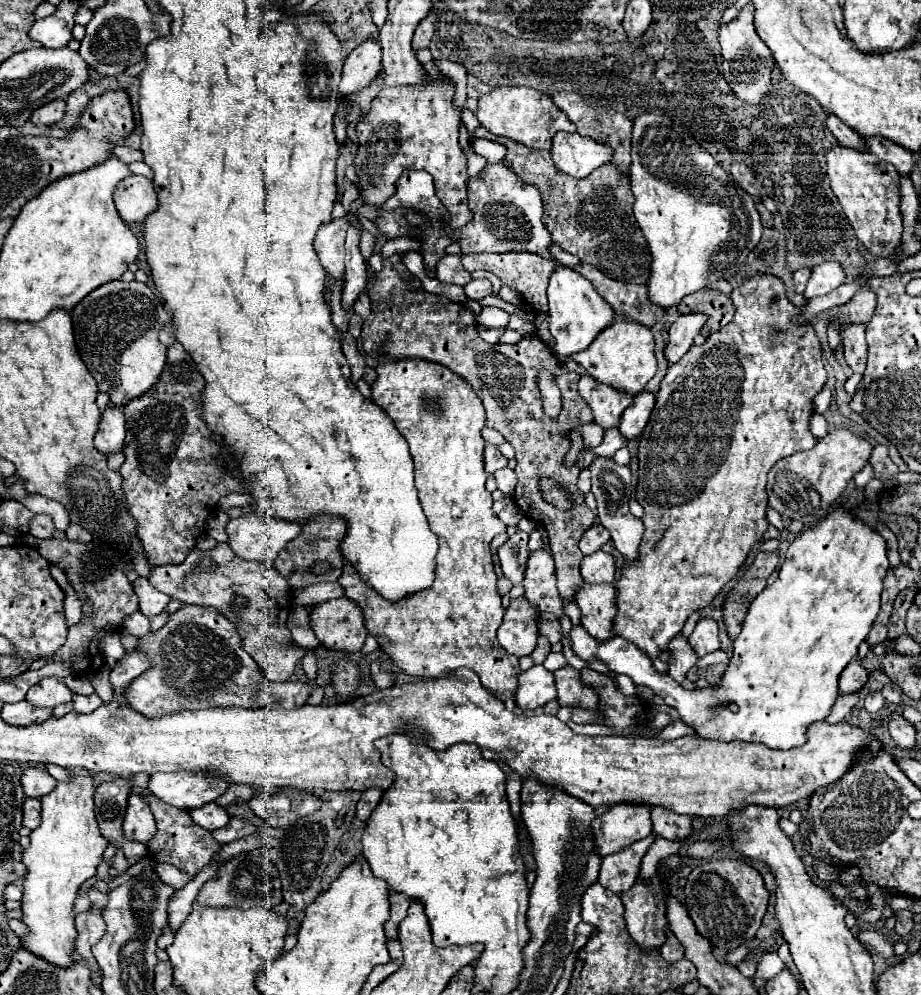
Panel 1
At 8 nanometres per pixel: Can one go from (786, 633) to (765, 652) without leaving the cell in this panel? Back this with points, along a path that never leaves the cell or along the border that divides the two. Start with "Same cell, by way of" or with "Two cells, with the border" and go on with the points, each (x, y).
Same cell, by way of (773, 640)

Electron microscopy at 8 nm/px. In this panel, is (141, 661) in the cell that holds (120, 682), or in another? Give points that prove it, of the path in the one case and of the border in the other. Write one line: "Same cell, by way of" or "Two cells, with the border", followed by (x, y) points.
Same cell, by way of (132, 673)

